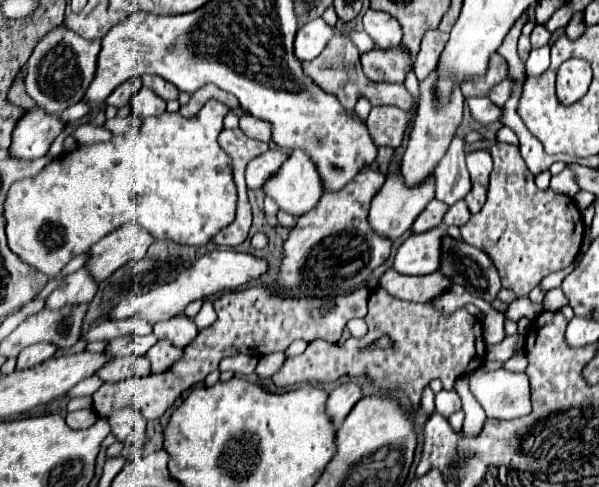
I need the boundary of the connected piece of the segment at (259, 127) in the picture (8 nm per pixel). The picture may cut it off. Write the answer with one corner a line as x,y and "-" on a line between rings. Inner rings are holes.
243,114
243,116
241,116
241,130
243,130
249,138
255,138
255,140
261,140
261,142
269,142
269,140
271,140
269,122
257,120
257,118
253,118
251,114

